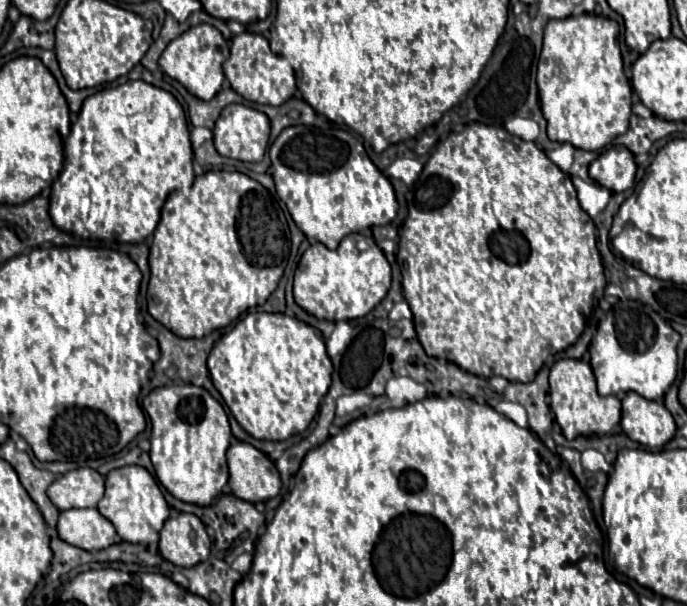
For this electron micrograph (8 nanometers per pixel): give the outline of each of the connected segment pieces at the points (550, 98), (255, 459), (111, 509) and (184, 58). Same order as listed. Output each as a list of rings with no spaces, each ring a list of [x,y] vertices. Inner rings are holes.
[[[596,14],[550,20],[544,30],[536,82],[550,140],[568,142],[580,150],[600,150],[628,130],[632,86],[622,70],[614,20]]]
[[[234,442],[228,452],[230,480],[228,486],[232,494],[246,502],[264,502],[280,492],[280,474],[274,462],[252,444]]]
[[[124,466],[112,470],[106,476],[106,494],[98,502],[98,510],[106,520],[114,524],[118,536],[132,544],[156,544],[158,532],[162,530],[162,524],[170,514],[170,508],[158,484],[142,466]]]
[[[198,24],[178,38],[174,38],[166,50],[162,52],[158,66],[162,68],[164,74],[170,78],[178,80],[192,96],[200,100],[212,100],[224,82],[224,72],[222,72],[222,62],[228,58],[228,44],[222,38],[220,30],[216,30],[210,24]]]

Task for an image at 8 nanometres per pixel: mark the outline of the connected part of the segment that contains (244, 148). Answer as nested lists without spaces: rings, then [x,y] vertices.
[[[244,104],[226,106],[214,126],[214,146],[218,154],[242,162],[260,162],[268,148],[268,136],[270,136],[270,120],[266,118],[266,114]]]

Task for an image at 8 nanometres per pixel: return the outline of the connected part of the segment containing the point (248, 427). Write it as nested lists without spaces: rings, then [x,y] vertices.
[[[249,312],[247,313],[228,334],[224,334],[216,346],[212,348],[212,352],[208,356],[208,371],[212,376],[212,382],[216,386],[216,390],[222,394],[226,406],[230,408],[230,412],[234,414],[234,418],[240,422],[240,426],[254,438],[258,440],[286,440],[290,438],[292,434],[300,434],[308,428],[308,424],[312,422],[312,418],[316,416],[318,412],[318,406],[320,406],[320,400],[326,396],[328,392],[328,386],[330,386],[330,376],[332,376],[332,362],[326,354],[326,346],[324,346],[324,338],[320,336],[320,332],[296,318],[290,318],[284,313],[268,313],[268,312]]]

